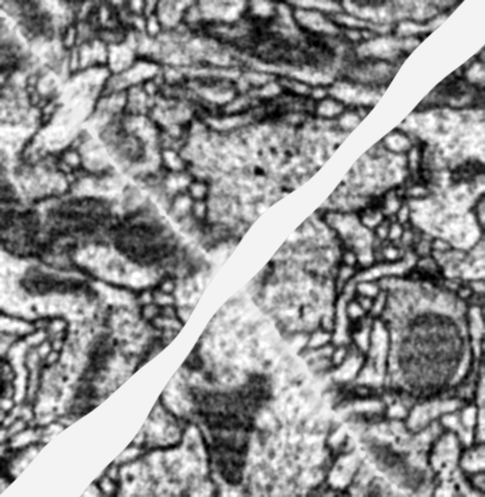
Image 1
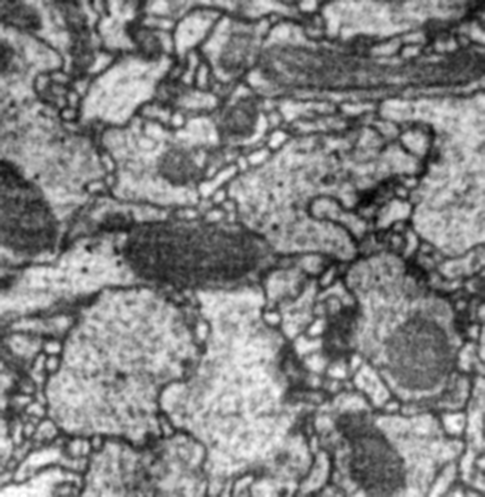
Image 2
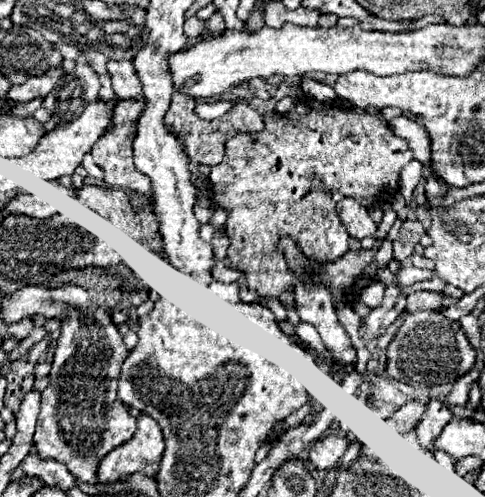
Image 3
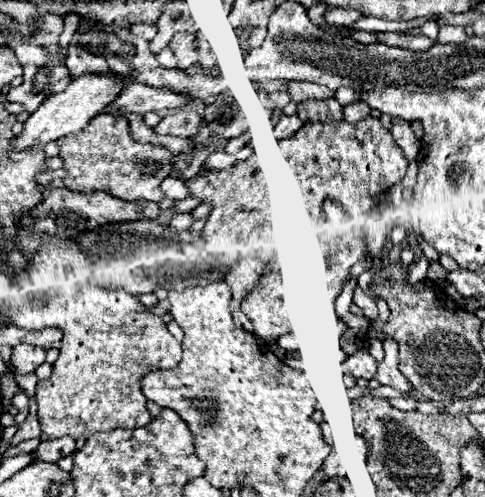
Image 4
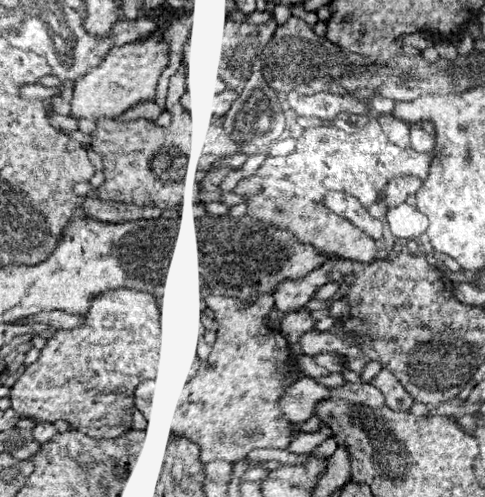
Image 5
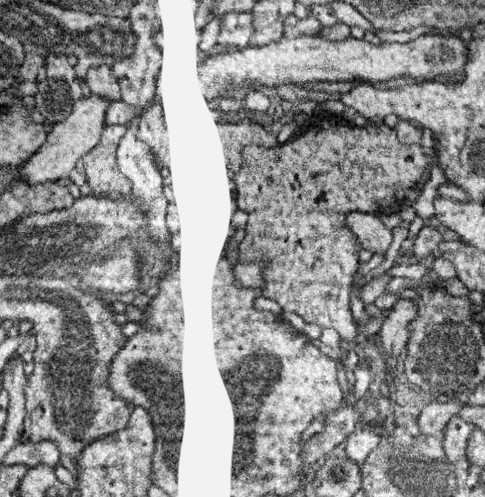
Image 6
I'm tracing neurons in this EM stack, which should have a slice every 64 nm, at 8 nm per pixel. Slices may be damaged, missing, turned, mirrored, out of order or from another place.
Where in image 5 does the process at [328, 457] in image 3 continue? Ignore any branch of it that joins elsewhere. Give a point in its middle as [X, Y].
[338, 474]

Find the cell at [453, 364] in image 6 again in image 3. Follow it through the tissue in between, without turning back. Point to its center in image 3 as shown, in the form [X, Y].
[431, 350]

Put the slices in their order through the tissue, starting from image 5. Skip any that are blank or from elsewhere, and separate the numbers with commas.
5, 2, 4, 1, 6, 3

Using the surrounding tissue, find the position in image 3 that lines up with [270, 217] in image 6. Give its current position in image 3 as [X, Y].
[259, 204]

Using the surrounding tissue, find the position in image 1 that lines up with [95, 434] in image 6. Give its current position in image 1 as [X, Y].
[147, 450]

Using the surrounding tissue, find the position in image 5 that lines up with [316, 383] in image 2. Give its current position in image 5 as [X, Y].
[330, 379]

